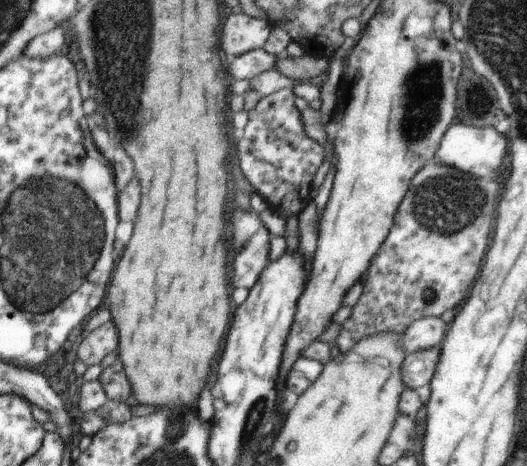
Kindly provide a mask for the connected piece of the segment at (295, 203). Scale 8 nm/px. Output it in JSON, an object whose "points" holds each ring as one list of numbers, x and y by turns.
{"points":[[283,88,271,96,261,96,257,106,249,110,249,118,243,128,245,142,235,144,239,170,251,184,253,192,259,194,283,220,305,210,311,178,323,162,323,148,313,138,307,138,299,110,293,106,293,98,295,94,291,88]]}

